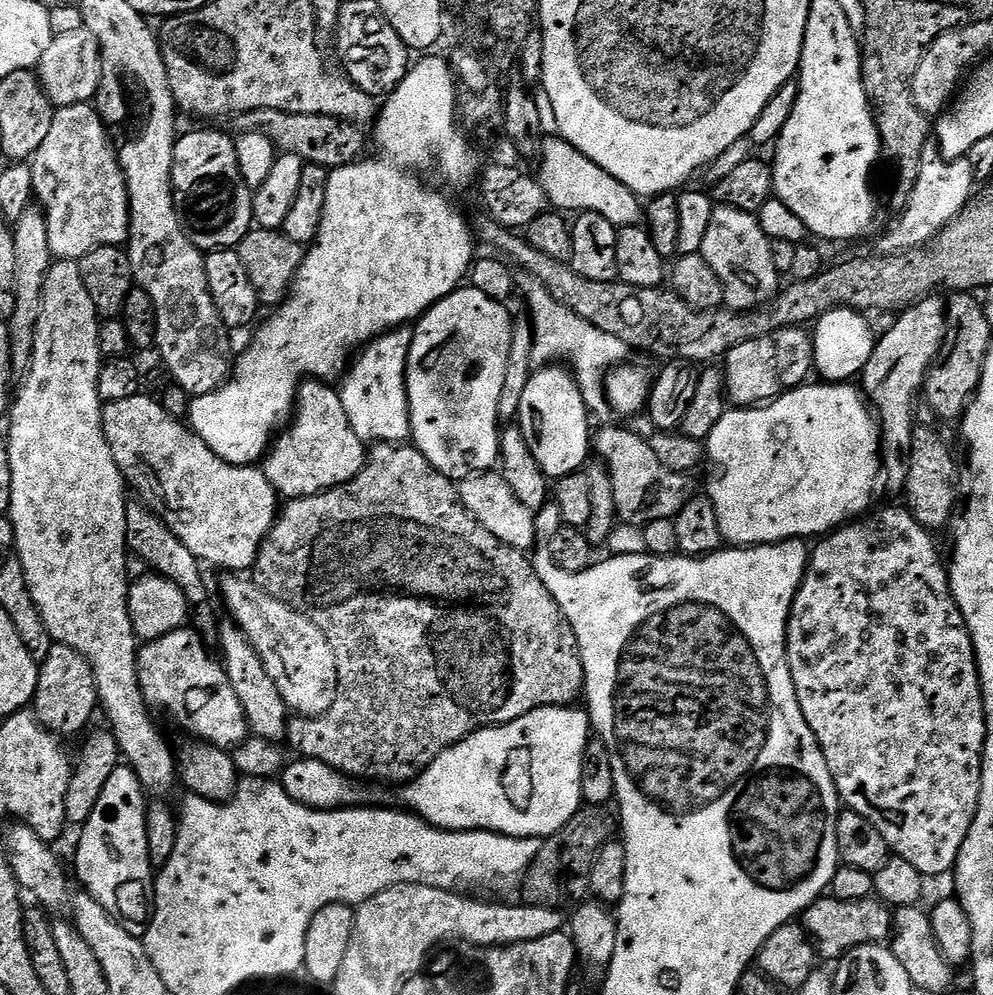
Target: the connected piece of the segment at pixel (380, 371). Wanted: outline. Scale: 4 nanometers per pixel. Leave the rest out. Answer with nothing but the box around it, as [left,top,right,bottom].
[339,326,412,444]

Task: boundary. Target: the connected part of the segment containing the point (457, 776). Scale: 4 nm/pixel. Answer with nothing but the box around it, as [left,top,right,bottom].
[403,706,590,838]

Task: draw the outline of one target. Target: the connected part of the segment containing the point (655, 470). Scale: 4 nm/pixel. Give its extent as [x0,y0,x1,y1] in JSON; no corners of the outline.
[594,428,694,528]

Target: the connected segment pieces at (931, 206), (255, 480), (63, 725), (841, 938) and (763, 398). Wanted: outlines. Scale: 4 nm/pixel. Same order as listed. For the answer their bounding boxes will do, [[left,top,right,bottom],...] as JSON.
[[892,147,973,250],[103,394,282,574],[34,643,100,737],[802,898,892,962],[722,326,816,408]]

